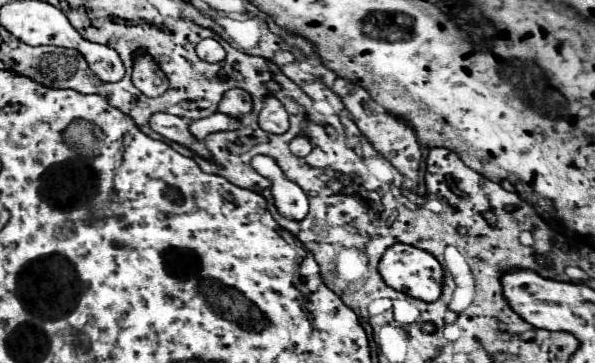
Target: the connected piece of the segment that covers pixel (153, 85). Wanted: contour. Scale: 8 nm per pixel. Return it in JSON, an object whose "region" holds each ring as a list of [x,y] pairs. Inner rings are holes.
{"region":[[[140,55],[134,61],[134,73],[132,83],[146,95],[146,97],[158,97],[168,89],[168,79],[162,75],[158,65],[148,59],[148,55]]]}

